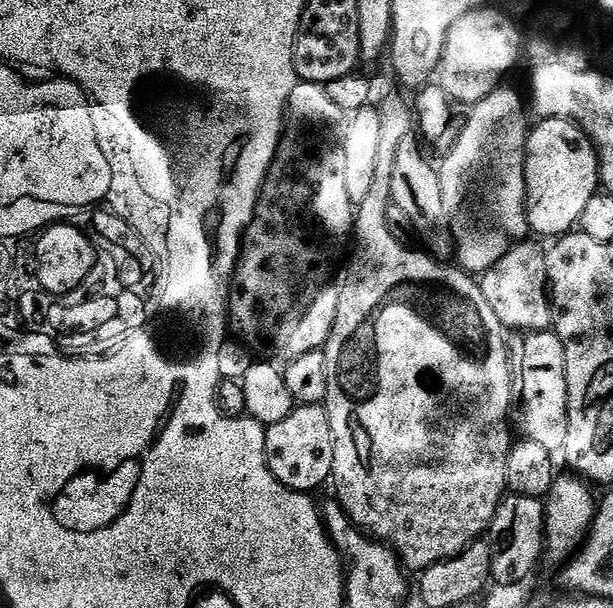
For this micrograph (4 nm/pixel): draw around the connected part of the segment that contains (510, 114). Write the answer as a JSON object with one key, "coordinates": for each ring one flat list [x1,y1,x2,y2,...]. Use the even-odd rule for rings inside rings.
{"coordinates":[[503,86,496,89,492,94,488,94,488,98,484,98,479,104,473,105,469,109,470,117,466,120,466,125,462,128,462,133,458,136,458,141,450,148,450,153,443,158,442,164,438,168,438,177,440,178,440,191,444,193,444,210,446,217,450,219,450,227,454,234,454,242,456,245,456,260,462,271,471,274,481,274,487,272,492,266,496,266,496,262,500,262,500,258,504,258,504,254,508,254,508,250,515,244,525,241,530,232,530,224,526,220,526,142,528,139,528,124,526,128,526,108,522,105,522,96,514,88]]}

